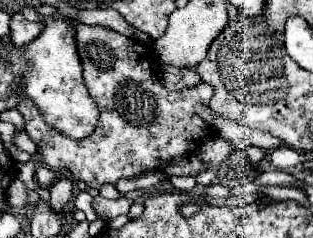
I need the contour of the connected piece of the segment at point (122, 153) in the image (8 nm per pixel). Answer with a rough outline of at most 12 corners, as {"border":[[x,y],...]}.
{"border":[[73,28],[101,114],[89,138],[17,110],[39,162],[75,180],[161,170],[213,128],[209,84],[167,90],[151,46]]}

